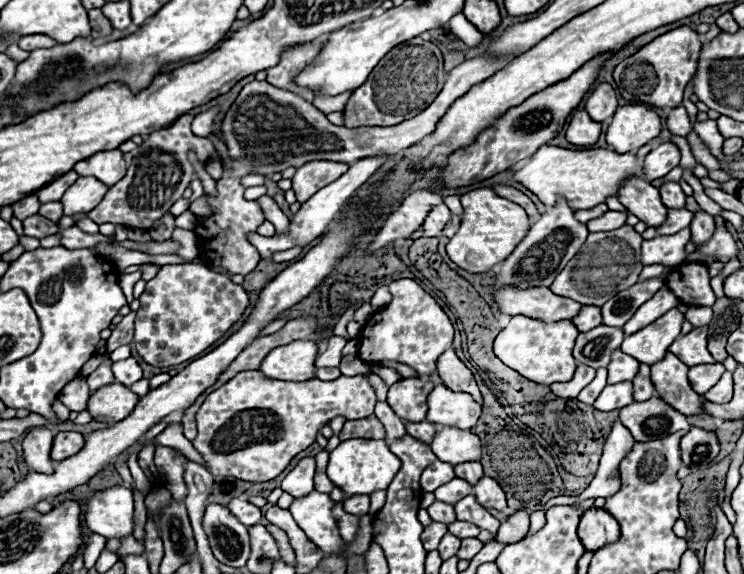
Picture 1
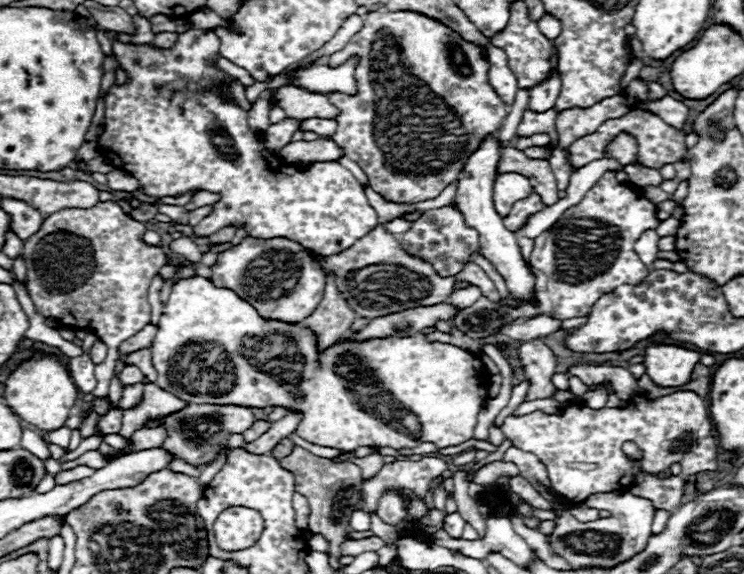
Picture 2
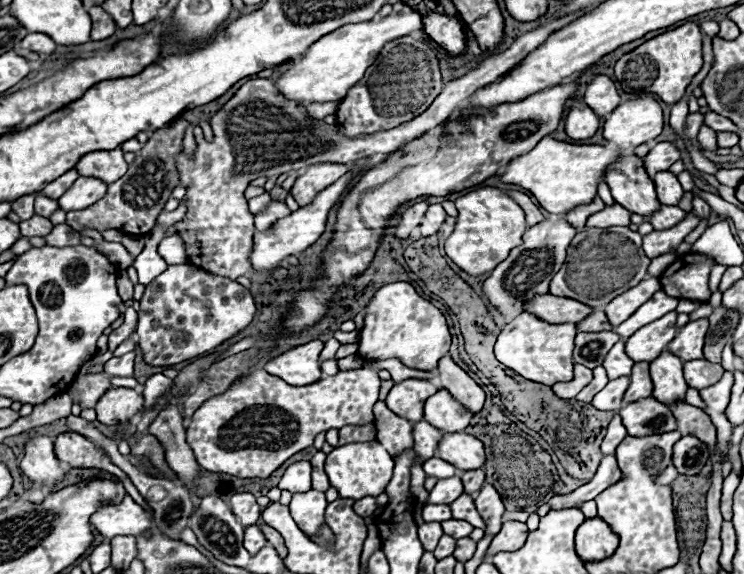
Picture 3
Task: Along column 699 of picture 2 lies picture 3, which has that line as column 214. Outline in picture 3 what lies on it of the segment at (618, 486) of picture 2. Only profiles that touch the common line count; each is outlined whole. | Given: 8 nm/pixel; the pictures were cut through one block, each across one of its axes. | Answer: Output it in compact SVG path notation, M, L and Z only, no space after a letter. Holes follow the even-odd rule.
M376 362L306 386L290 386L264 370L252 370L194 412L188 428L188 444L198 464L208 472L264 480L292 454L312 446L316 434L348 424L372 422L372 406L378 400L378 390Z

